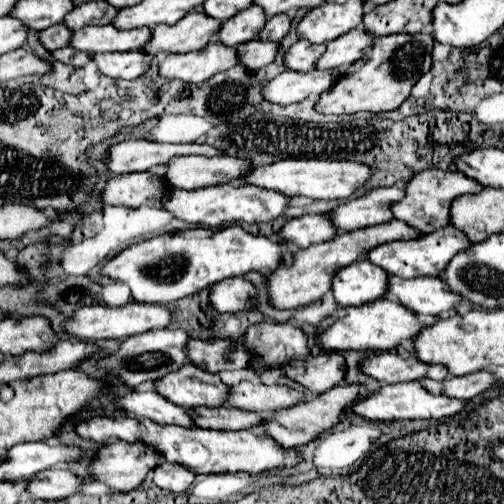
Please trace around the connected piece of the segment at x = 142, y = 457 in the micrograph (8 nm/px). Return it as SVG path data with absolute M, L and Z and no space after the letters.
M116 440L98 448L88 472L94 480L106 484L114 492L132 492L158 462L162 462L162 456L152 448L140 442L130 444Z

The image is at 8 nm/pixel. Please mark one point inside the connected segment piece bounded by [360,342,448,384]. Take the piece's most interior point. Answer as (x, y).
(387, 368)

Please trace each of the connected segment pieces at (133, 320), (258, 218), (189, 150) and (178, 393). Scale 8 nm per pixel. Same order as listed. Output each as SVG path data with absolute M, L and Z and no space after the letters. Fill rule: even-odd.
M128 302L122 308L110 308L102 304L78 308L78 312L72 312L70 318L64 322L64 330L70 336L76 336L80 340L100 340L100 338L126 338L132 334L142 334L154 328L166 328L170 322L170 312L164 306L158 304L140 304L140 302Z
M218 184L218 186L206 186L206 188L196 188L196 190L182 190L174 188L168 190L166 200L162 202L162 208L166 212L174 214L176 218L188 222L188 224L200 224L206 228L218 228L222 224L230 224L236 220L256 224L256 222L268 222L278 218L286 208L288 208L288 196L256 188L256 186L232 186L232 184Z
M118 142L106 152L106 166L112 174L126 174L126 172L158 172L166 168L172 156L188 156L188 154L202 154L202 156L220 156L216 148L208 144L160 144L160 142Z
M184 364L178 372L162 376L162 380L154 382L154 390L184 408L224 406L228 396L228 386L222 384L218 374L210 374L194 364Z

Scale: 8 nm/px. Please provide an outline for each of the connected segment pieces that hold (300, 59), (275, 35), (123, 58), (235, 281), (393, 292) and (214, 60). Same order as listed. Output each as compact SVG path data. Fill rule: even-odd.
M298 40L288 52L286 52L286 68L298 70L298 72L308 72L314 68L318 56L326 50L326 44L310 44L308 40Z
M278 14L274 18L268 18L266 28L260 32L260 40L272 40L272 42L280 42L288 30L290 30L292 18L288 14Z
M142 50L134 52L106 52L94 54L92 60L98 64L98 70L110 78L136 80L144 76L152 64L152 56L146 56Z
M226 278L210 288L210 304L218 312L250 310L254 296L254 286L244 278Z
M390 276L390 288L386 296L398 300L414 314L448 316L454 312L454 304L460 300L440 278L398 278Z
M220 40L206 44L198 52L186 52L170 56L160 64L160 74L172 80L184 82L204 82L210 76L238 66L238 48L230 48Z

